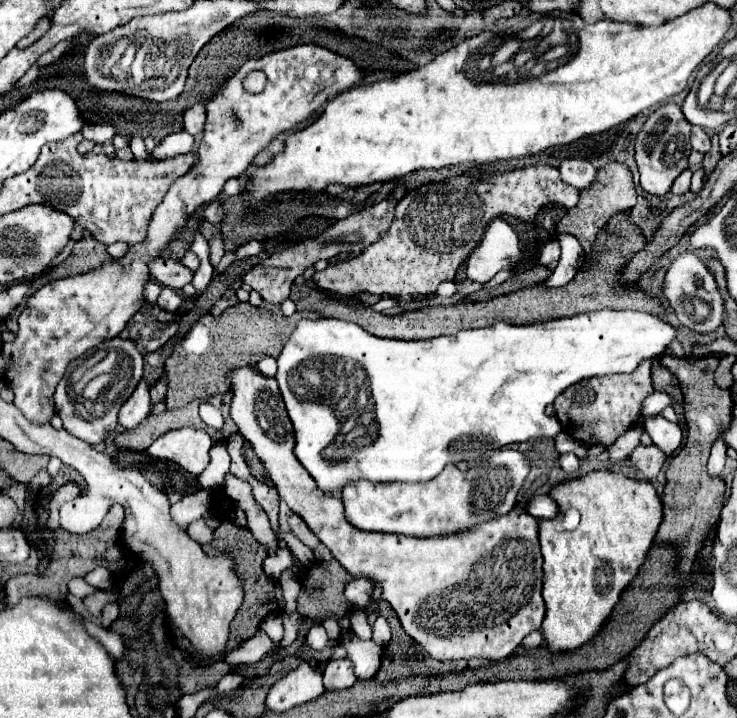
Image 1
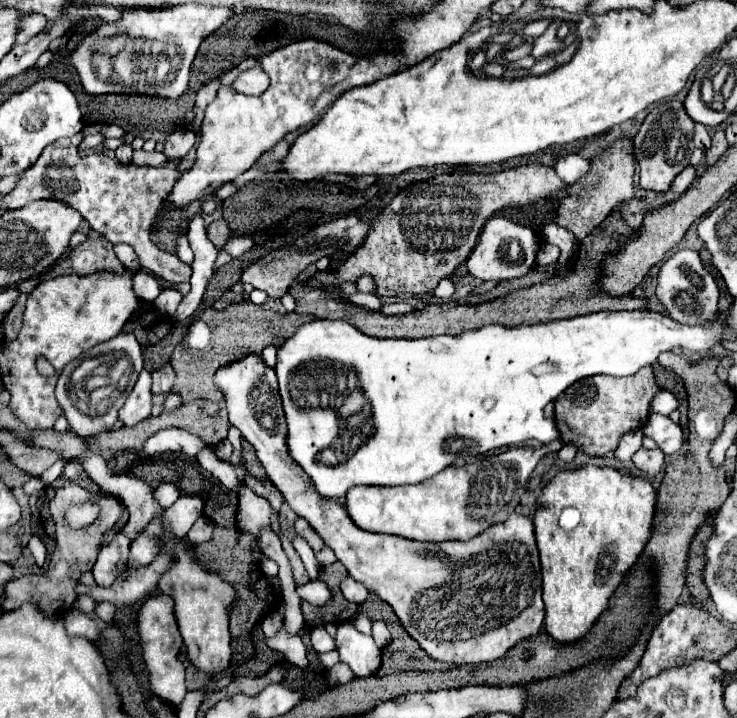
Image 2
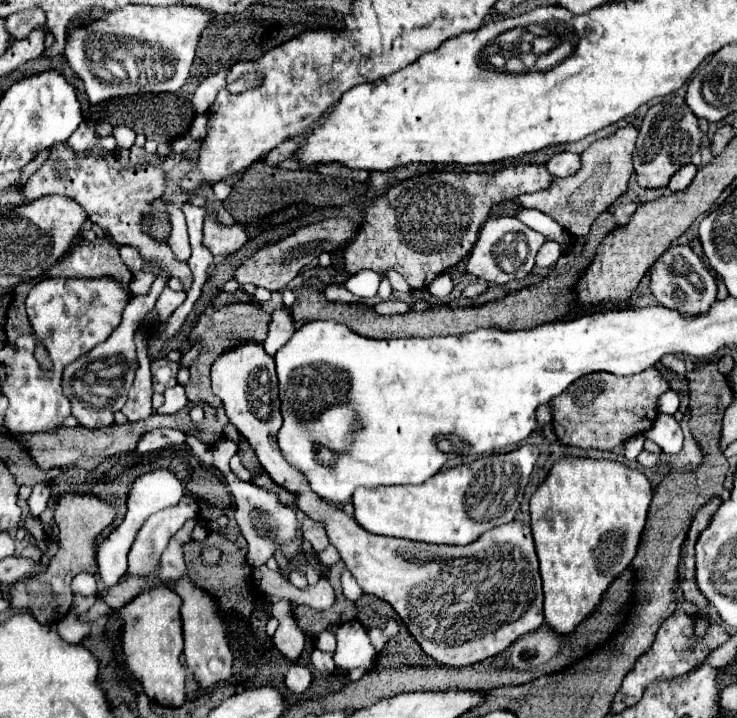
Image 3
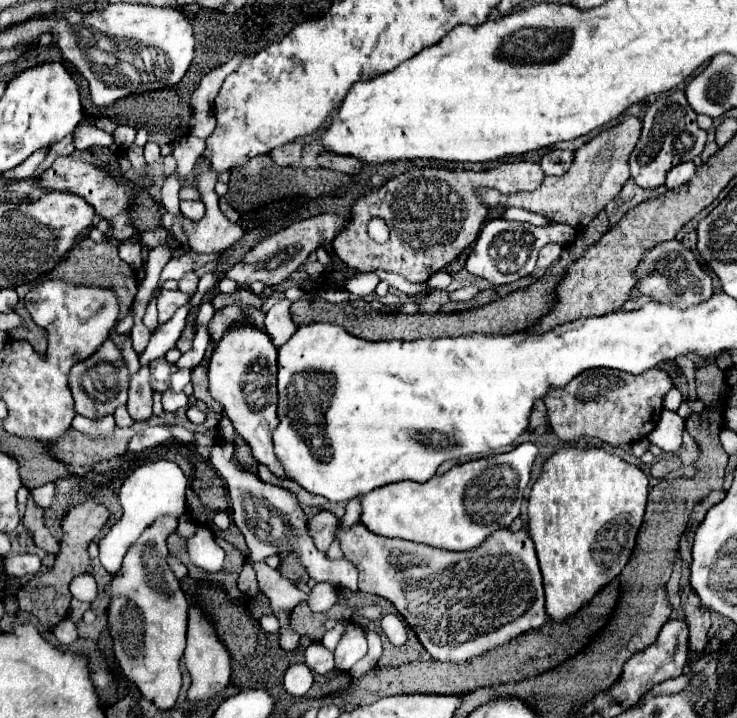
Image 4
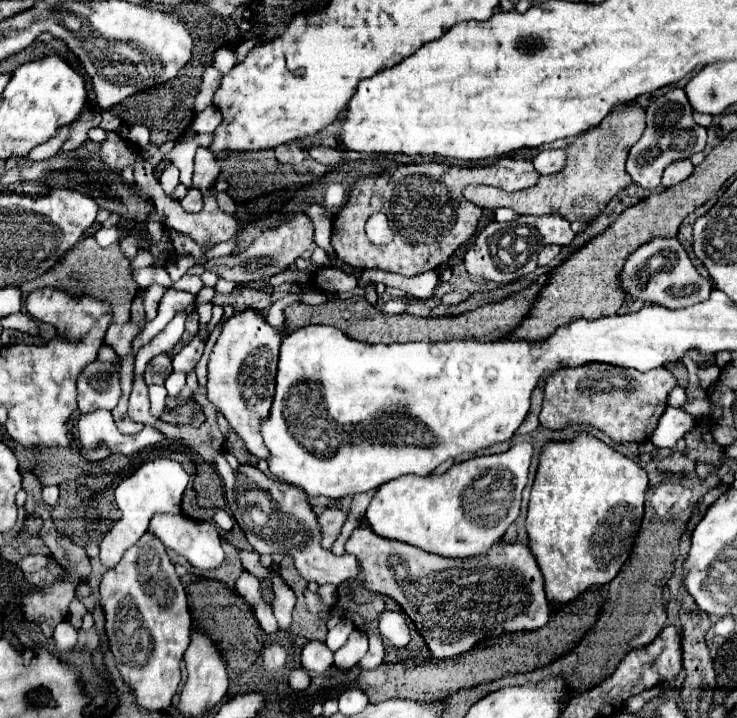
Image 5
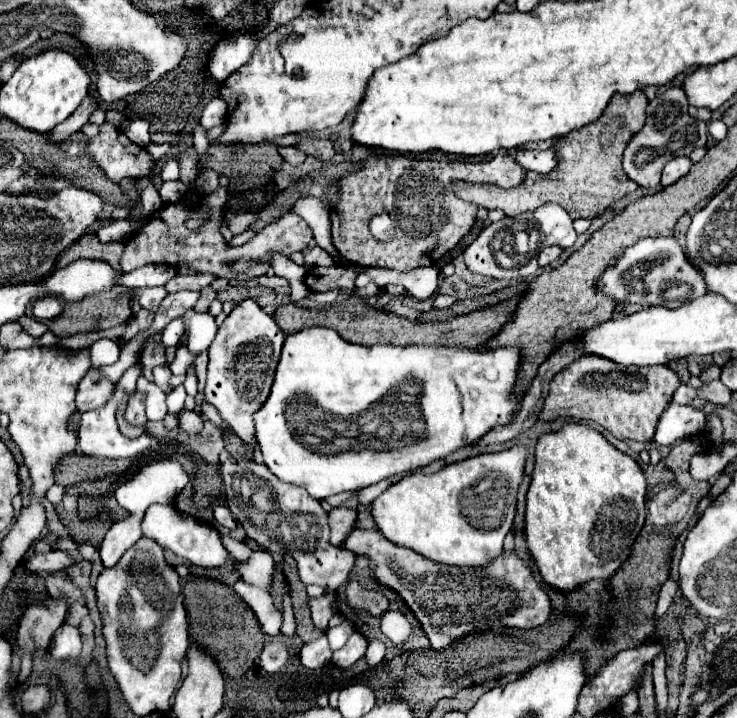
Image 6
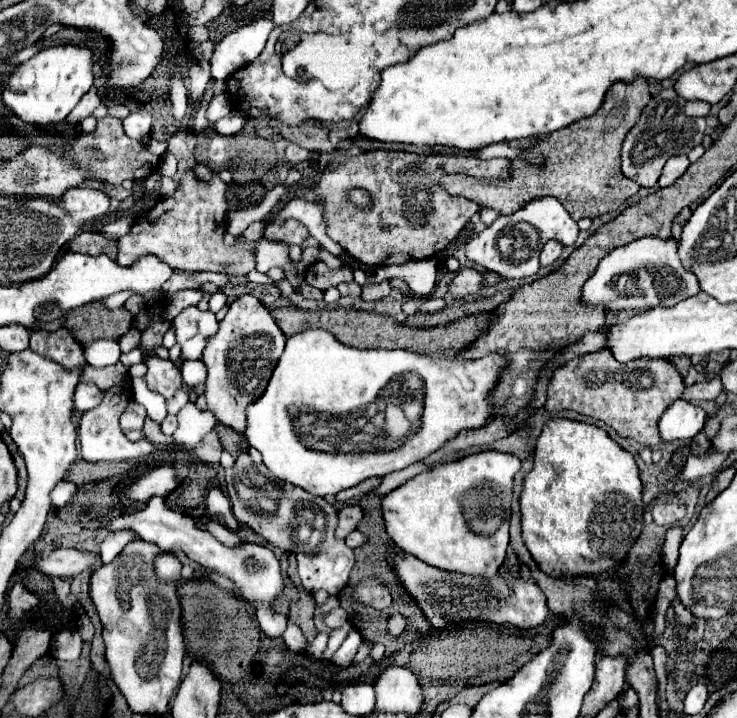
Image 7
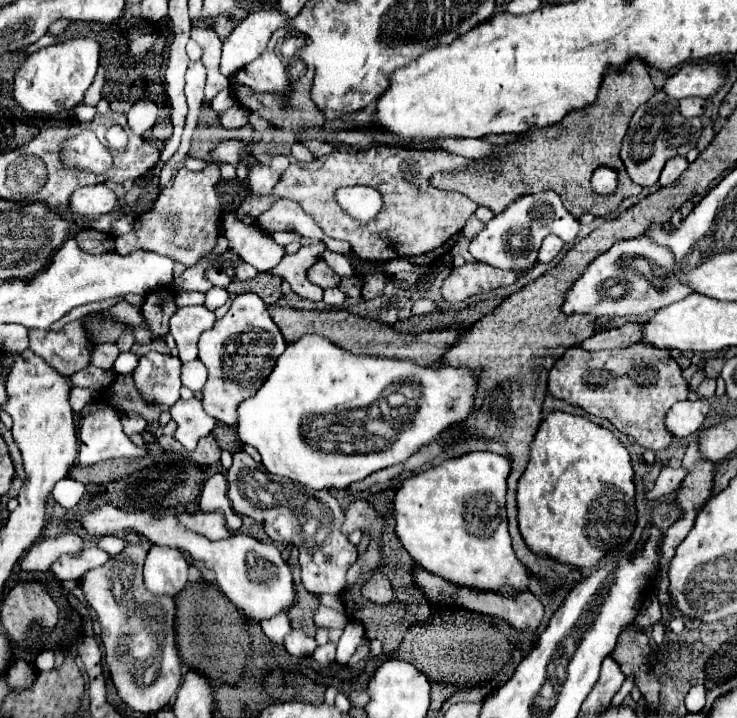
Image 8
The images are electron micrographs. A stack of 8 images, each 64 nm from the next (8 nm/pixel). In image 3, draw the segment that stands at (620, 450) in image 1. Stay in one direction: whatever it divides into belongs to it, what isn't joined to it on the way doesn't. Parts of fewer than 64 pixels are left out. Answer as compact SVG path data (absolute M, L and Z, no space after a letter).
M642 434L626 440L626 442L624 442L624 456L626 456L628 460L636 460L636 456L644 450L644 440L646 440L646 438L644 438Z

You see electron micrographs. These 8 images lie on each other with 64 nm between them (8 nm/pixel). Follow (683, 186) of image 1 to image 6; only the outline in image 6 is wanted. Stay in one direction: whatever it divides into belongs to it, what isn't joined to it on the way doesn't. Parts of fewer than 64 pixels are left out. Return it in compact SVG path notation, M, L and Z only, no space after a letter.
M678 156L678 158L672 158L666 166L664 166L664 172L662 172L662 186L670 186L674 184L676 180L680 180L682 176L686 176L690 172L690 166L692 166L692 160L688 156Z

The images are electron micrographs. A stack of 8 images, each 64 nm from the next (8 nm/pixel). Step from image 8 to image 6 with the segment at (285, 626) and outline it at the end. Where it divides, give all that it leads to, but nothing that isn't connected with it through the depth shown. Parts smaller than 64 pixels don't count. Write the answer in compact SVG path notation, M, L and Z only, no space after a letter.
M238 580L232 588L254 610L254 614L256 614L262 630L268 636L278 636L280 628L282 628L282 612L276 610L276 606L272 602L272 596L268 592L260 590L260 588L244 584L242 580Z

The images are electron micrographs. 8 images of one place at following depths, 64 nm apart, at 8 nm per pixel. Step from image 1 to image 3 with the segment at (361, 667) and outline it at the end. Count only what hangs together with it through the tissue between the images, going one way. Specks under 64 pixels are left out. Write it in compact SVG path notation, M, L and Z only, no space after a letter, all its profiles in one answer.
M352 620L352 622L346 622L346 624L338 626L336 640L338 640L338 646L336 646L336 652L334 652L334 662L336 662L338 670L352 670L352 668L358 668L358 666L364 666L364 668L370 670L374 666L376 650L370 644L368 634L366 634L366 630L364 630L364 626L360 622Z

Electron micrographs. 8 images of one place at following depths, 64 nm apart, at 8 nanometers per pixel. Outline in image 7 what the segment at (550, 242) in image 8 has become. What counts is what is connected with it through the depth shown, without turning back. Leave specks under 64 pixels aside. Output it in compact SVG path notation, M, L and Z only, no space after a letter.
M548 240L548 244L544 244L544 248L540 252L540 264L542 266L552 264L560 254L562 254L562 244L558 240Z

